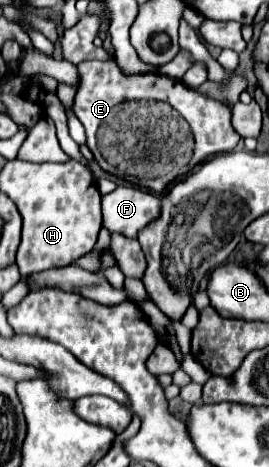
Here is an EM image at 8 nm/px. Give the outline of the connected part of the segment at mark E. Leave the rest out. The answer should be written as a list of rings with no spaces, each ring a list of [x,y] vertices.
[[[87,61],[87,69],[79,69],[79,73],[81,85],[73,111],[85,125],[89,149],[101,169],[127,181],[137,181],[141,187],[165,193],[171,183],[191,173],[205,159],[233,151],[241,139],[231,125],[231,109],[227,105],[187,87],[179,79],[161,73],[123,75],[117,65],[103,61]]]

